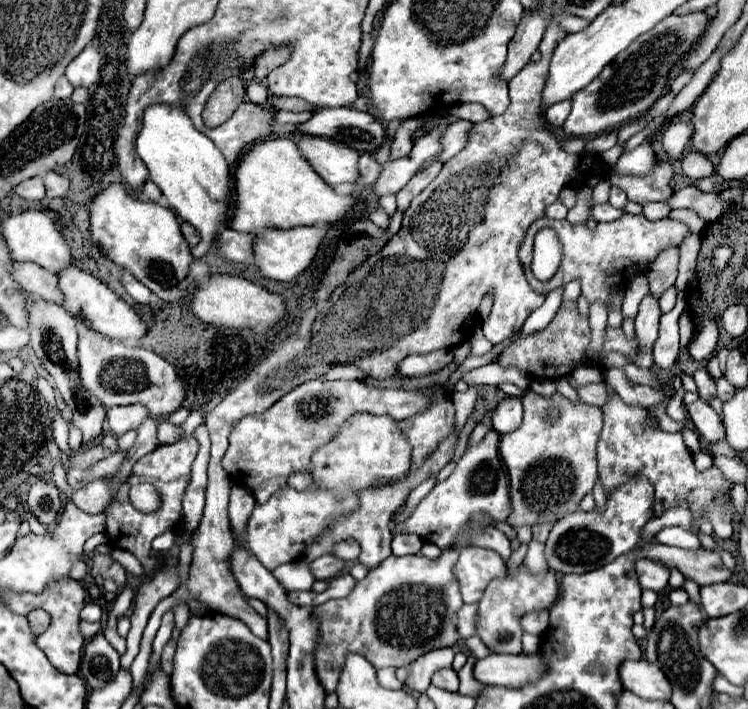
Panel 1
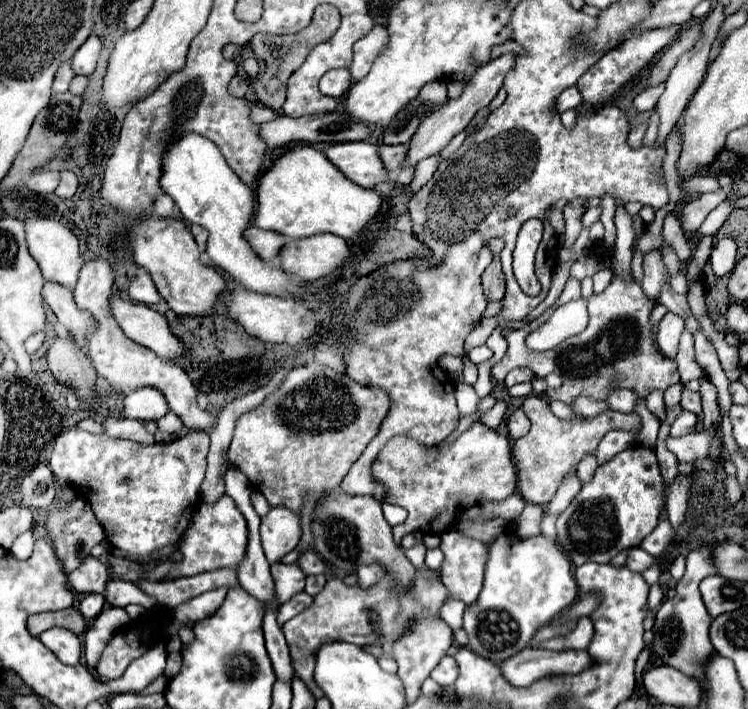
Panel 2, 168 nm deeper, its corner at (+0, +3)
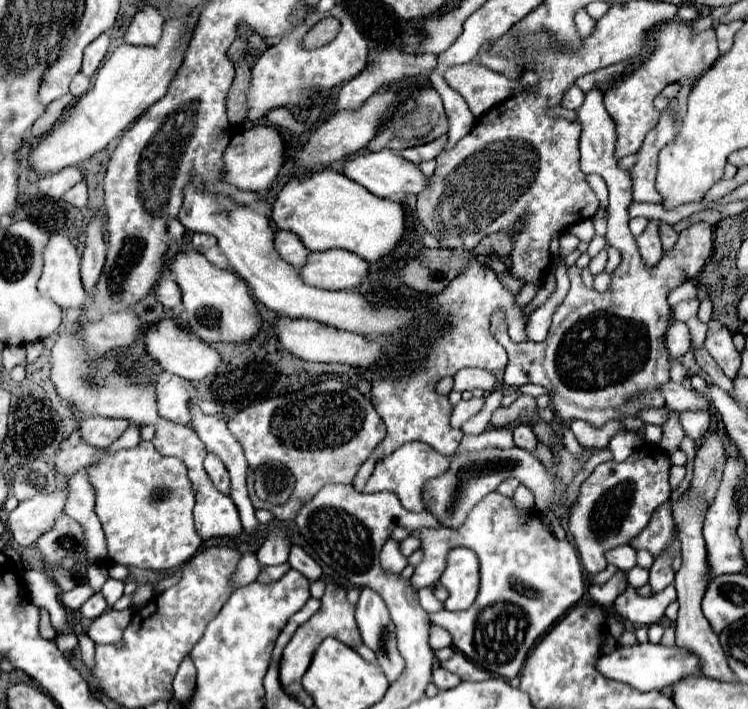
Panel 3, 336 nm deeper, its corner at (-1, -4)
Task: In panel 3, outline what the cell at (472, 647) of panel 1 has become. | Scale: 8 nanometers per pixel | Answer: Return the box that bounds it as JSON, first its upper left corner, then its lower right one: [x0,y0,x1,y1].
[430,624,452,650]

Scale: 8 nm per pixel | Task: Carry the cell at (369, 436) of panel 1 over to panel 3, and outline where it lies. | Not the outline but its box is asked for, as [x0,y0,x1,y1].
[258,530,290,566]

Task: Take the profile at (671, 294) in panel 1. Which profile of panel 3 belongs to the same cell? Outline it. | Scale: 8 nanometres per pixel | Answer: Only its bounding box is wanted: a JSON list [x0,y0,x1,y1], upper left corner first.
[668,280,698,308]

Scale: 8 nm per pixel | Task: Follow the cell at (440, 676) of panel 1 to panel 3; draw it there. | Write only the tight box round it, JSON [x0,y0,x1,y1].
[432,668,460,690]

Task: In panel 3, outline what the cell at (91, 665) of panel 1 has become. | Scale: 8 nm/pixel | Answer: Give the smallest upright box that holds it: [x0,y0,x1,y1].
[88,608,132,644]

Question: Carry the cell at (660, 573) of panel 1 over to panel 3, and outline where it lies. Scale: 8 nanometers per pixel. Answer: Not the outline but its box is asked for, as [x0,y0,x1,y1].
[606,546,636,572]

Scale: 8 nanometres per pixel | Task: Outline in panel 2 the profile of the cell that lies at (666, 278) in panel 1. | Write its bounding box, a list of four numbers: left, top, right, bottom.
[693,203,731,237]

